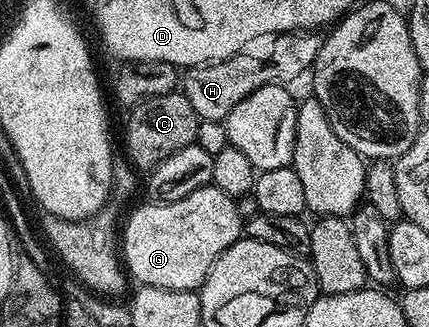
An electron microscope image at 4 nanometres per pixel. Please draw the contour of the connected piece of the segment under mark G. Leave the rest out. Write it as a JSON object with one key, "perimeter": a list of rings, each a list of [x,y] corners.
{"perimeter":[[[205,185],[192,195],[184,195],[176,203],[145,203],[130,218],[125,218],[120,233],[120,249],[124,254],[124,265],[129,276],[142,285],[161,289],[197,290],[206,281],[212,263],[228,247],[232,247],[244,233],[244,220],[237,210],[237,200],[213,185]]]}

